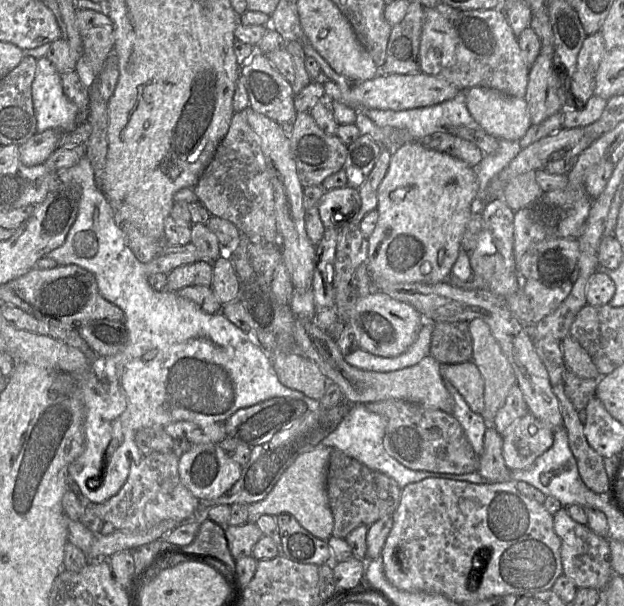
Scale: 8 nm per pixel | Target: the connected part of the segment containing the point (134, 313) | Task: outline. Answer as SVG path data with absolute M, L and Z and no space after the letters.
M87 156L82 157L75 165L61 168L57 172L63 183L79 184L82 194L76 220L65 242L45 257L53 259L59 266L73 264L91 272L101 296L124 312L129 334L124 350L107 358L98 357L98 368L106 378L108 392L101 389L99 393L85 394L85 447L69 466L70 488L85 507L88 503L106 502L123 487L131 467L144 456L135 442L135 434L140 429L165 428L178 421L200 426L225 423L236 411L273 397L301 399L308 407L319 407L319 401L284 386L279 381L271 358L252 341L252 337L230 322L221 311L207 314L176 292L157 292L151 288L145 264L135 257L125 234L115 222L113 210L95 182L94 171Z

